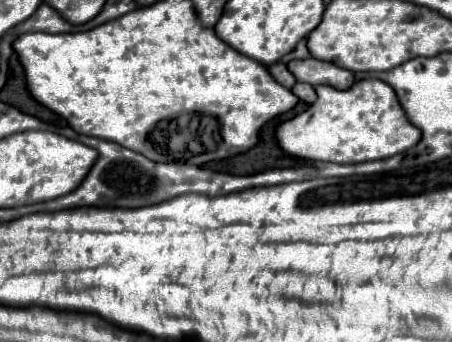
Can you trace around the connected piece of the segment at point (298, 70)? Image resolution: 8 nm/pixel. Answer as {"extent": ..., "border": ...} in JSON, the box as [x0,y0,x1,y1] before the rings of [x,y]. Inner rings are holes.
{"extent":[288,57,354,89],"border":[[[314,57],[308,59],[294,59],[288,63],[290,73],[310,85],[330,85],[336,89],[348,89],[354,83],[354,73],[336,67],[328,61],[318,61]]]}

